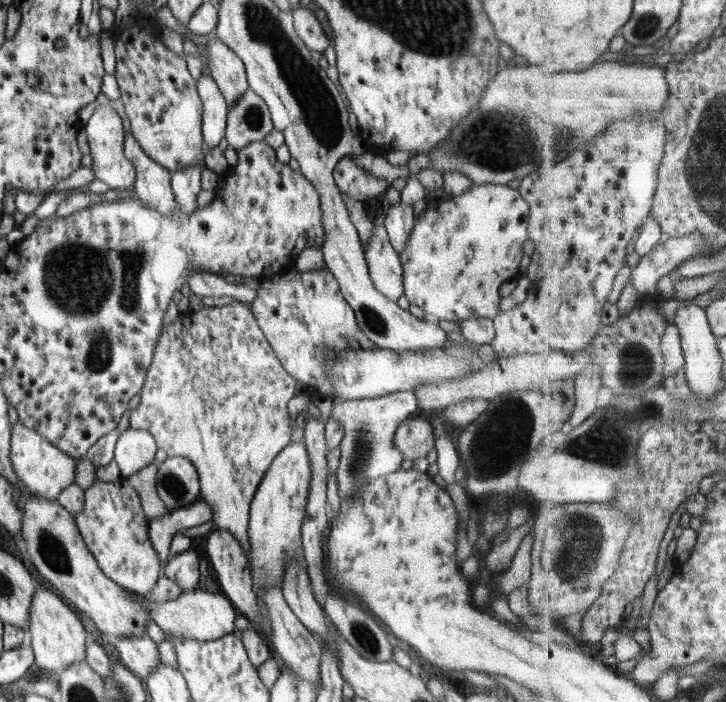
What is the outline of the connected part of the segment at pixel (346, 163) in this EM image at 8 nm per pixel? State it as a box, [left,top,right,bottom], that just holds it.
[333,155,390,202]

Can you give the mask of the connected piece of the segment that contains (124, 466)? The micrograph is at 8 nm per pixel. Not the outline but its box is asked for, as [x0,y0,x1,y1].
[113,429,157,477]

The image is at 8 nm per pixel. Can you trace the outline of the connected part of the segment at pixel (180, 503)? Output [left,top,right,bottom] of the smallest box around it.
[156,457,201,510]

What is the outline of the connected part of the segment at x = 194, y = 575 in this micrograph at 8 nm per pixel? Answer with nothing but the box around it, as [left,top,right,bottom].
[164,549,200,591]

